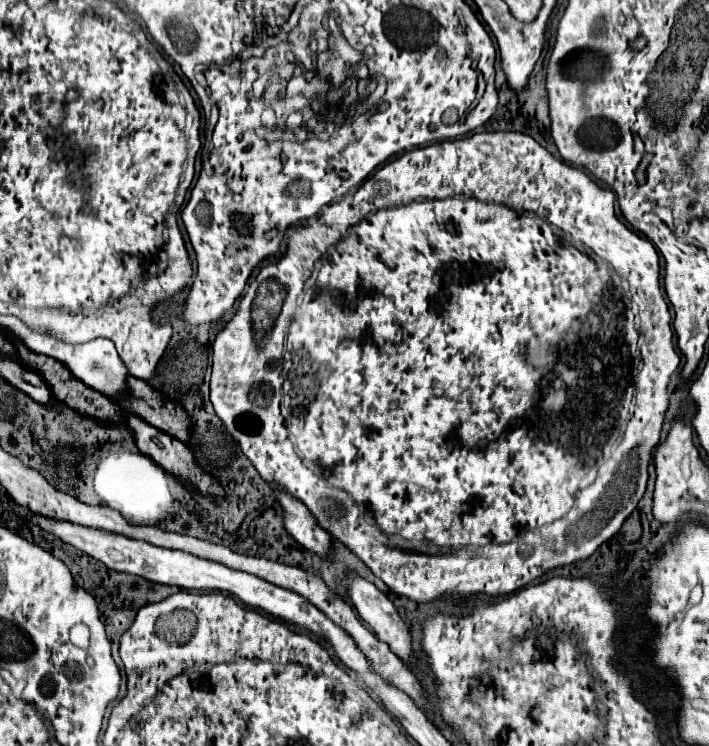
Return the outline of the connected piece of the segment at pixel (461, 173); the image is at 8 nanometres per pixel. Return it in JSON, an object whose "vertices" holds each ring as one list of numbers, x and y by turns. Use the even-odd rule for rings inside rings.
{"vertices":[[478,132,402,154,382,166,354,194,324,206,318,218,306,224,294,224,288,230,288,252,260,268,242,296,234,318,224,324,212,344,214,364,210,402,218,418,268,484,276,484,280,490,304,502,322,530,348,546,392,592,414,602,432,602,446,594,454,598,468,598,474,594,496,598,526,586,552,568,586,560,600,544,620,530,646,490,648,464,654,446,660,442,664,412,668,408,666,388,680,364,680,356,672,344,672,318,660,290,660,256,648,238,640,236,618,218,614,202,616,196,612,190,600,188,588,174,560,162,534,138,522,132],[584,252,596,252,610,262,612,272,616,272,620,280,608,276,606,282,600,266],[264,280,278,280,286,290,286,300,268,340,262,344,262,350,256,352,250,350,250,340,254,340,250,304,258,284],[340,338,344,338,344,348,356,348,360,354,340,354,344,352,344,348,340,348],[556,382,566,390,568,404,562,412,548,412,542,404,550,384]]}

